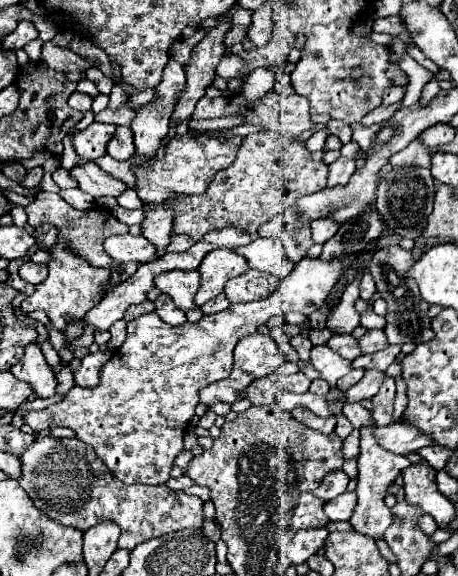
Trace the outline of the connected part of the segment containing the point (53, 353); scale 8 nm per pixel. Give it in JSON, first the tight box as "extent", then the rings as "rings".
{"extent":[41,340,63,374],"rings":[[[43,340],[41,342],[41,350],[43,350],[43,354],[45,354],[45,360],[47,360],[47,364],[51,366],[51,368],[55,368],[55,374],[63,368],[59,362],[61,362],[61,358],[59,358],[59,354],[57,354],[57,350],[51,346],[51,342],[49,340]]]}

